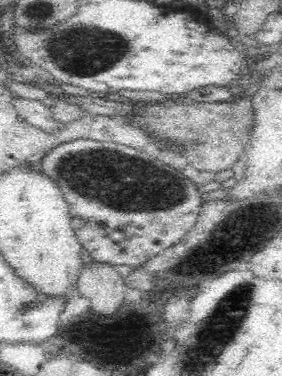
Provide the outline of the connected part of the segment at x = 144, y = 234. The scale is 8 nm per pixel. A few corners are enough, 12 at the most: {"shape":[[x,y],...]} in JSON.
{"shape":[[72,140],[41,154],[84,256],[133,268],[203,204],[163,156]]}

